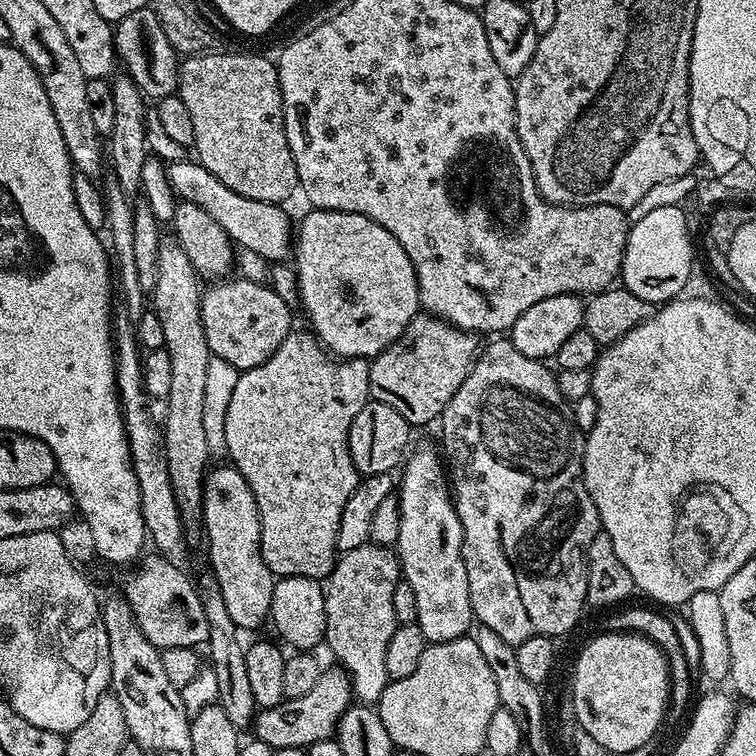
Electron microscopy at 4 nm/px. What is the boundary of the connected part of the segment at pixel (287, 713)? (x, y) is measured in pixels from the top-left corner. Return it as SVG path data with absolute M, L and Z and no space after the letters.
M339 666L325 667L318 682L302 698L285 699L277 708L261 708L252 720L250 732L255 739L269 744L272 749L308 749L314 742L331 740L336 735L336 727L347 708L353 707L352 683L348 673Z

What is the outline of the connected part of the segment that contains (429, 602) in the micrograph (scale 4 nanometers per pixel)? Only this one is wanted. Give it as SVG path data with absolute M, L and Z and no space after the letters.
M428 448L414 452L403 461L404 477L398 480L401 530L394 551L400 561L403 579L410 590L414 590L414 599L418 602L415 624L429 644L450 642L469 635L474 624L464 565L462 522L456 513L450 480L441 457L437 453L436 457Z

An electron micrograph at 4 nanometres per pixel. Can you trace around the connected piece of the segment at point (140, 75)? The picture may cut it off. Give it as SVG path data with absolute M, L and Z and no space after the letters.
M151 7L134 10L134 14L126 14L126 18L115 21L114 33L119 67L140 87L145 97L158 101L164 96L173 95L179 89L181 61L174 46L170 46L170 38L166 38L162 31L158 14L154 14Z

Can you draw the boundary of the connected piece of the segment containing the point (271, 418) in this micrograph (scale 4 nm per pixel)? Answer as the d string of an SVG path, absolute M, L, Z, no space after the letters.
M293 330L282 342L282 346L278 346L278 350L274 350L274 354L270 354L270 358L266 358L266 362L262 362L262 366L243 369L238 378L238 386L234 386L234 394L230 397L230 406L226 410L226 442L224 443L226 456L227 459L232 459L229 460L231 467L238 469L242 478L246 478L246 482L258 502L262 558L271 570L273 577L301 576L302 578L323 581L334 570L338 559L336 539L338 538L338 522L342 518L342 506L346 506L350 494L354 494L358 483L358 473L348 449L348 435L354 418L358 418L358 410L362 410L362 406L366 406L370 399L368 365L368 360L337 358L321 344L320 339L311 331Z

